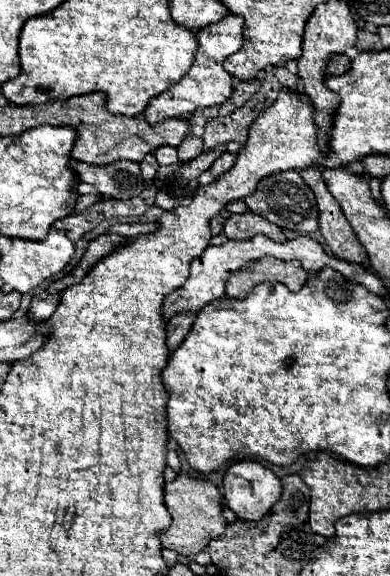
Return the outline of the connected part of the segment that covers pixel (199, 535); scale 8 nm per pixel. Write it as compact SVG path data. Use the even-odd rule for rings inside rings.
M179 473L175 481L165 483L165 505L173 517L169 529L161 535L161 545L177 551L179 555L193 557L199 551L207 549L211 539L223 537L227 521L223 517L223 497L215 483L193 479L185 473Z

